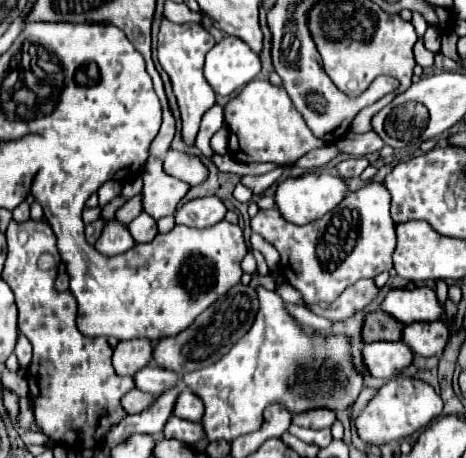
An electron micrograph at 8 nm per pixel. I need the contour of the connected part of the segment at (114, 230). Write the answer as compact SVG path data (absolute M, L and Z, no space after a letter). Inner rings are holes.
M110 220L94 248L106 256L114 256L114 254L124 254L126 250L130 250L130 246L134 246L134 240L128 228L116 220Z

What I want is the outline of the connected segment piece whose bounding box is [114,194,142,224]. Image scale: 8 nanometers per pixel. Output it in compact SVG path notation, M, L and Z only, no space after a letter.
M138 194L132 200L128 200L124 206L120 206L114 218L120 220L120 222L124 222L124 224L130 224L140 212L142 212L142 204L140 204L140 194Z

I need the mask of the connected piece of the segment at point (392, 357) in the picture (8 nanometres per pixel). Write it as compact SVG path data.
M372 342L364 346L362 360L370 376L388 380L412 362L412 350L404 342Z

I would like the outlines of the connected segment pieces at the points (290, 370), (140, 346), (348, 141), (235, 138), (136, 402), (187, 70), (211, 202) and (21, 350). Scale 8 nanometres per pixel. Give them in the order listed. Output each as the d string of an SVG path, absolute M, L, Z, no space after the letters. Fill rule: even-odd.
M258 286L258 318L254 320L254 326L248 330L246 336L242 336L234 348L222 356L214 366L194 370L194 374L184 374L184 384L204 402L204 416L200 424L204 426L204 434L208 442L216 440L234 440L242 434L254 432L262 426L262 412L268 404L280 402L290 412L302 412L308 408L330 408L330 410L342 410L350 408L358 394L362 392L362 378L358 372L354 372L350 364L350 342L346 336L328 334L326 338L322 334L314 334L312 330L302 328L296 320L292 320L284 308L282 298L264 286Z
M134 338L134 340L120 340L112 354L112 366L116 374L132 376L142 366L150 362L152 356L152 344L146 338Z
M348 132L344 138L340 138L336 142L338 150L350 154L350 156L364 156L368 152L378 152L384 142L378 138L376 132L364 132L364 134L356 134L356 132Z
M264 80L248 82L238 96L234 96L224 106L224 118L230 128L230 156L242 164L250 162L274 162L274 164L286 164L296 162L310 150L324 148L326 142L316 138L312 130L306 126L300 112L294 108L288 94L272 86Z
M130 390L122 396L122 408L128 414L134 414L134 412L148 408L152 404L152 400L154 400L152 394L146 394L146 392L140 392L140 390Z
M162 18L158 32L158 62L172 80L172 88L182 114L182 140L188 146L194 146L196 134L200 130L200 120L204 112L216 102L216 94L210 90L210 84L202 74L202 62L210 46L214 46L214 38L202 24L174 24L168 18Z
M204 196L204 198L194 198L182 204L176 210L174 220L176 224L184 224L190 228L208 228L220 222L224 214L226 214L226 206L220 202L220 198Z
M18 334L18 342L16 342L16 348L14 348L14 354L18 356L18 364L20 364L20 368L24 370L24 368L30 364L30 358L32 358L30 340L26 340L24 334Z

